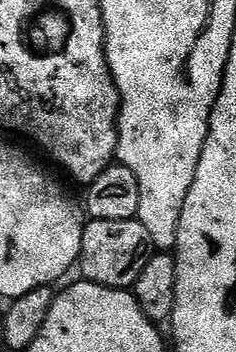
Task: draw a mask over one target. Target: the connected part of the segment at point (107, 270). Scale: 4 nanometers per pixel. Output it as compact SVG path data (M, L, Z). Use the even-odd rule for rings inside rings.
M137 218L124 222L90 220L82 229L82 241L76 264L78 268L82 267L81 279L105 288L130 290L155 252L152 234L148 234L147 228Z

